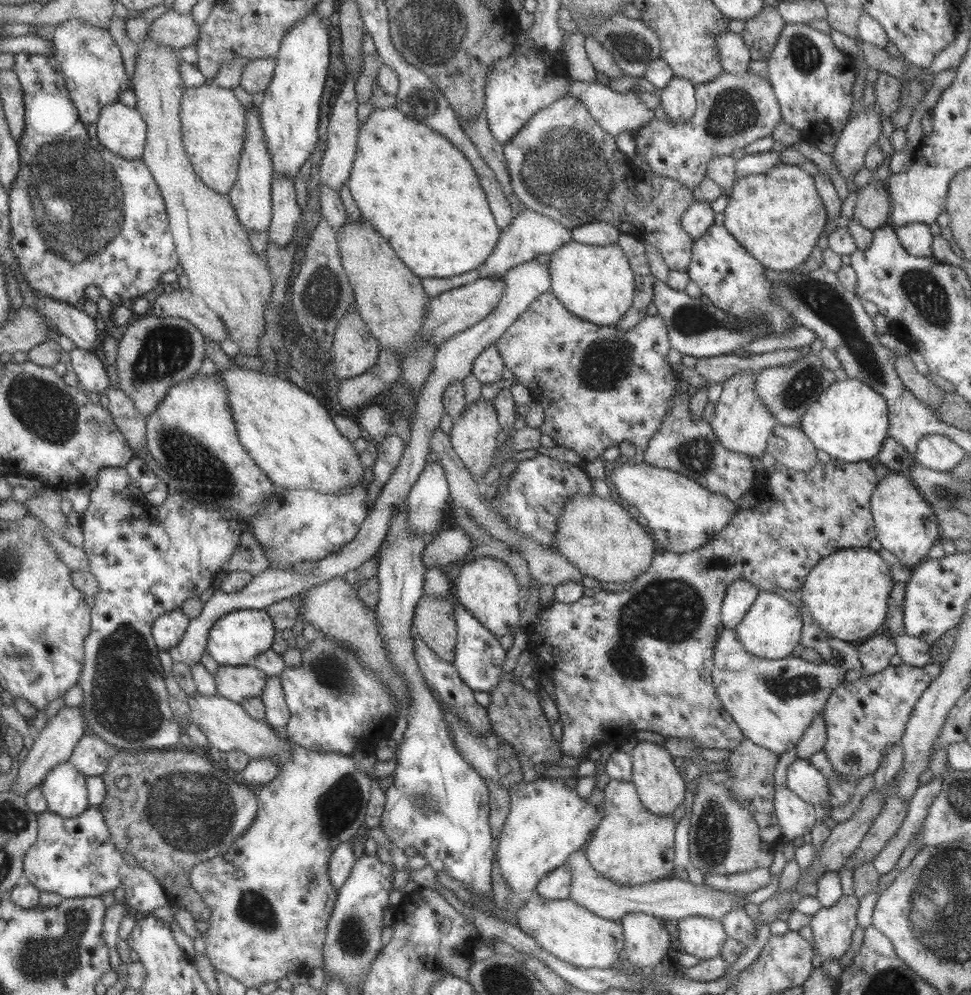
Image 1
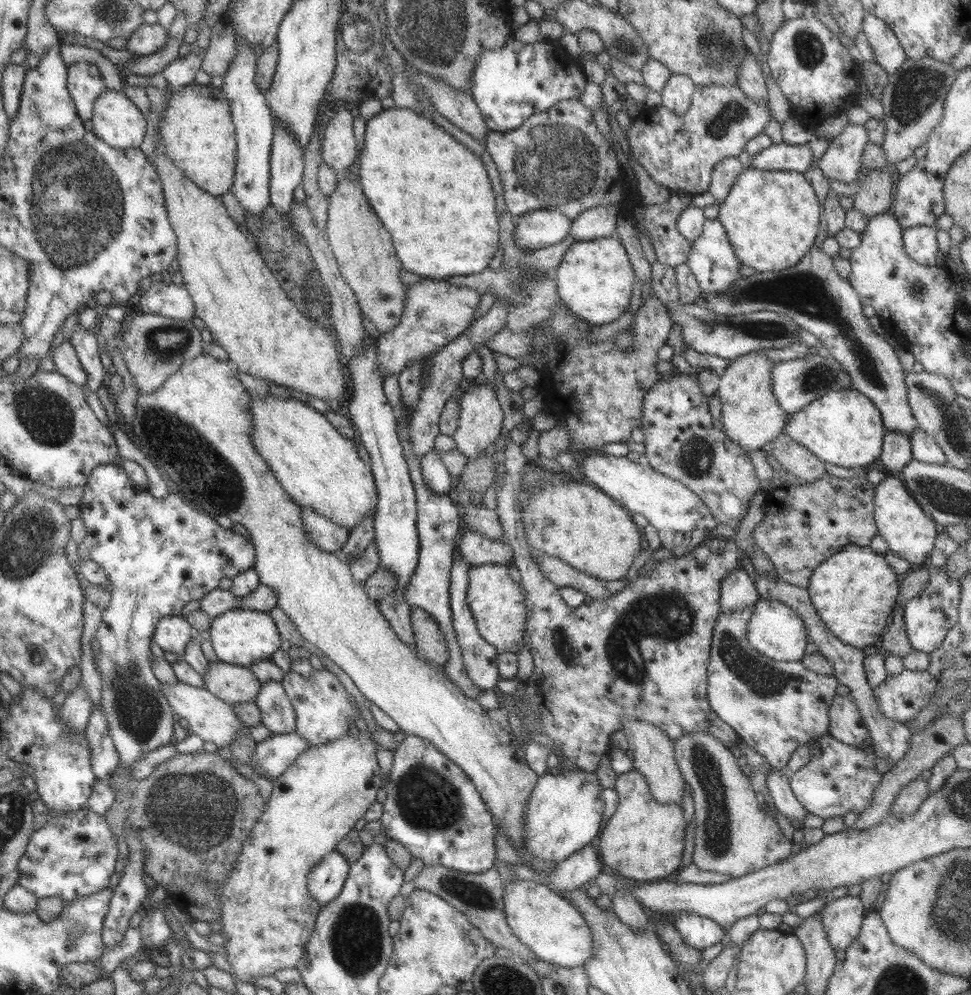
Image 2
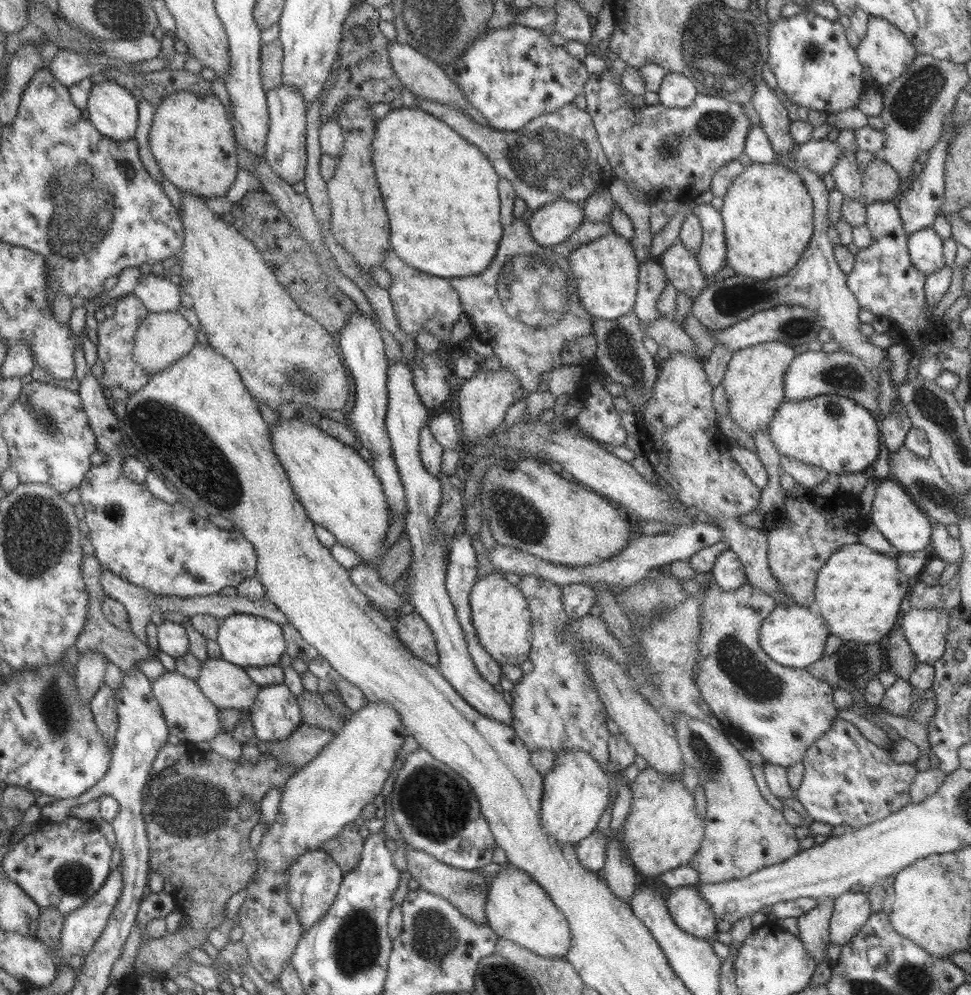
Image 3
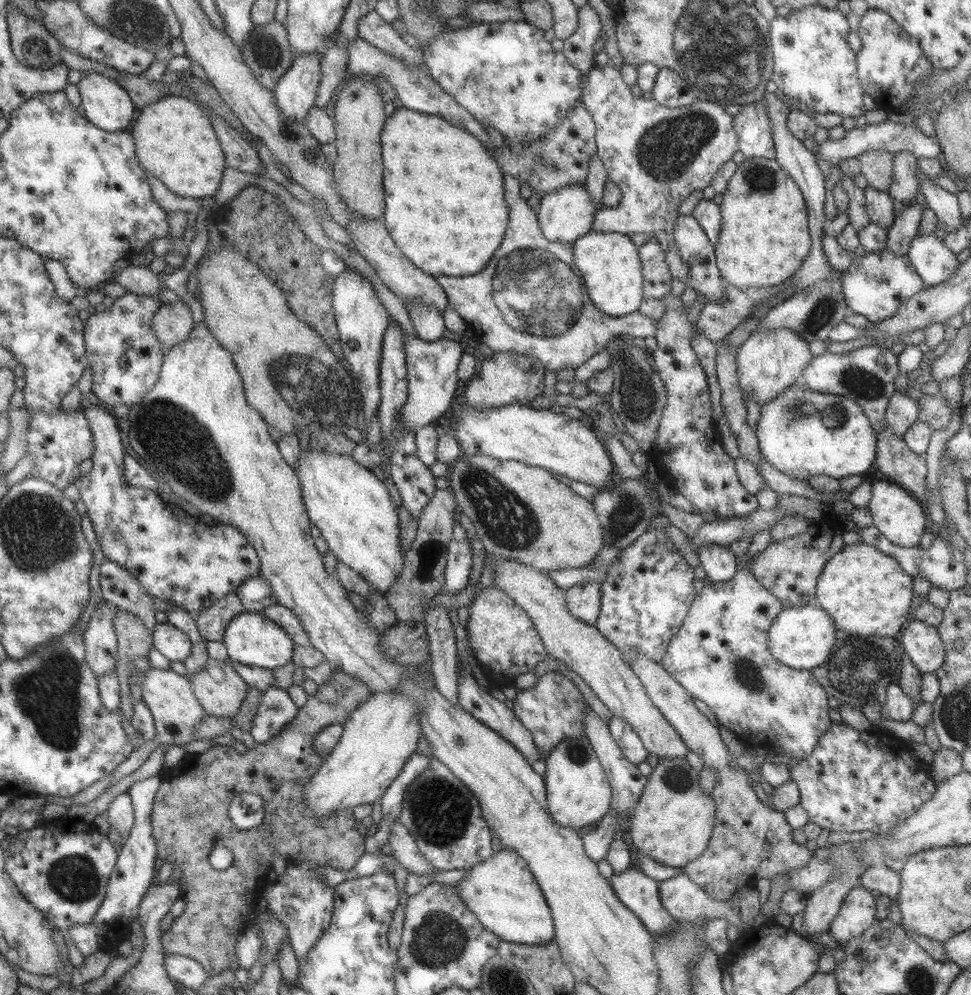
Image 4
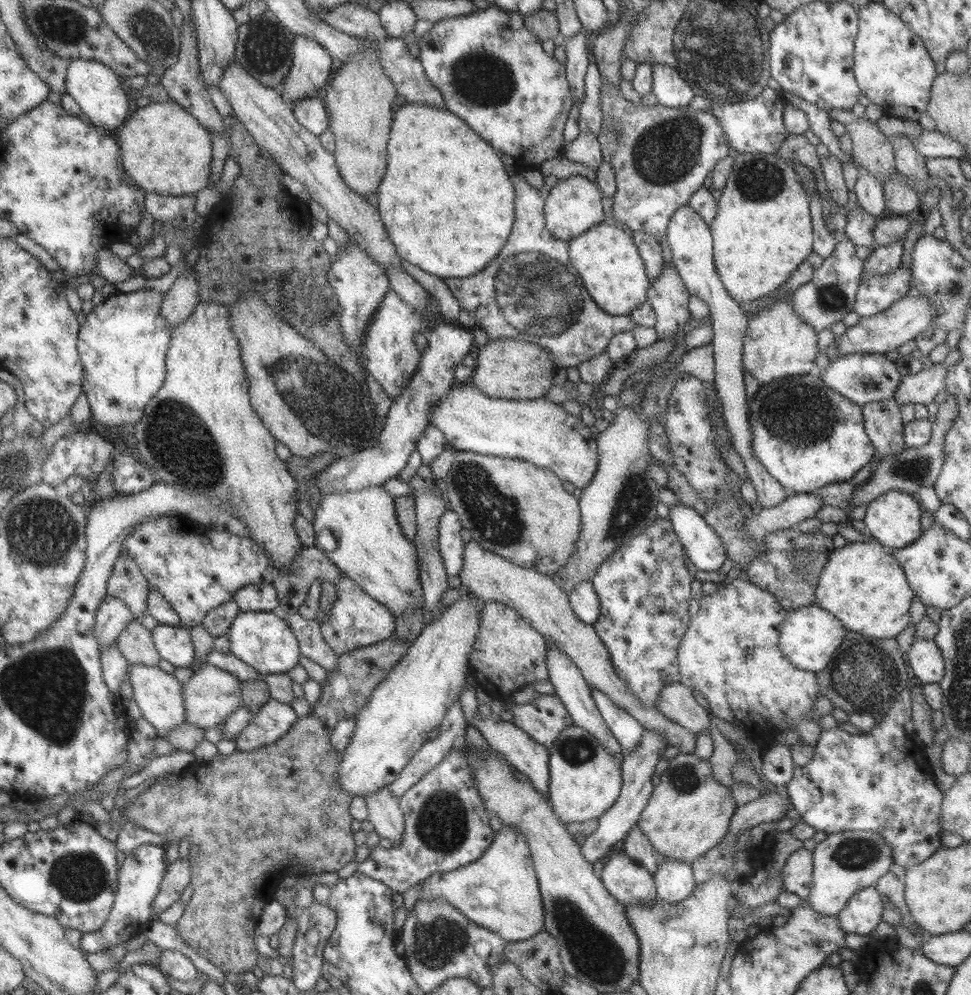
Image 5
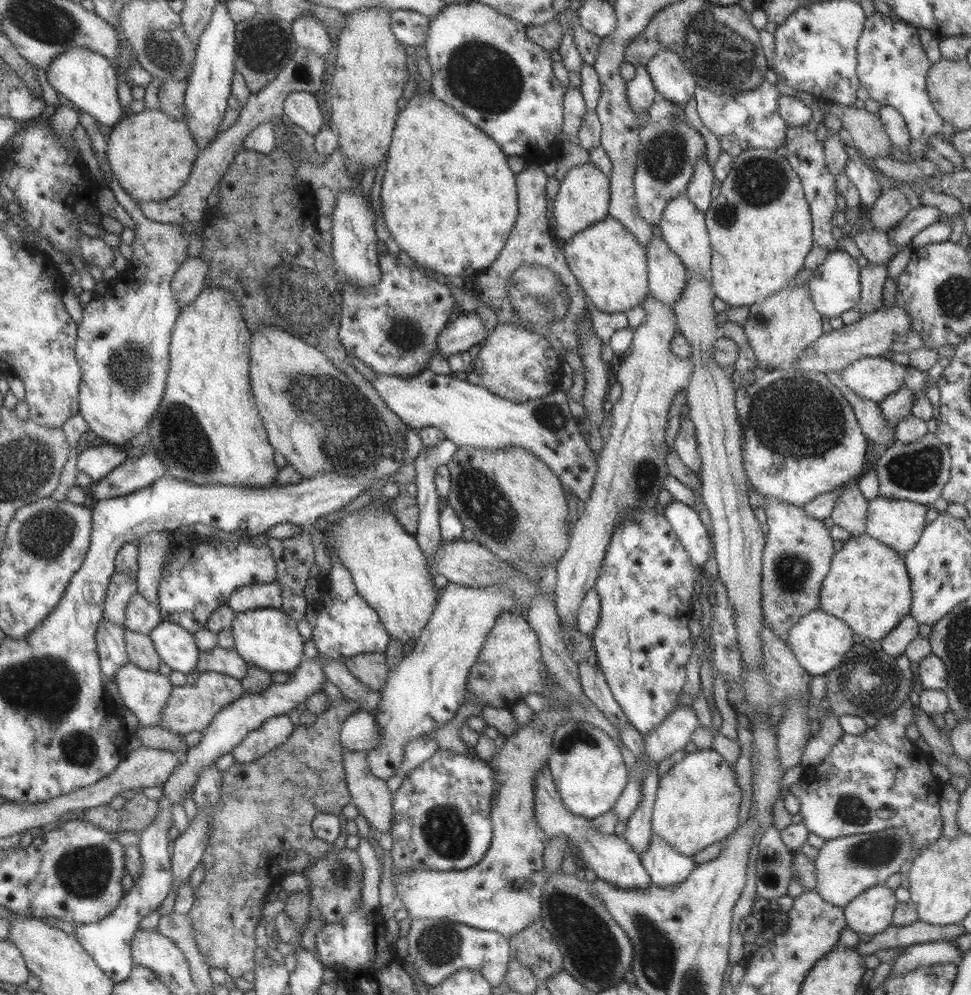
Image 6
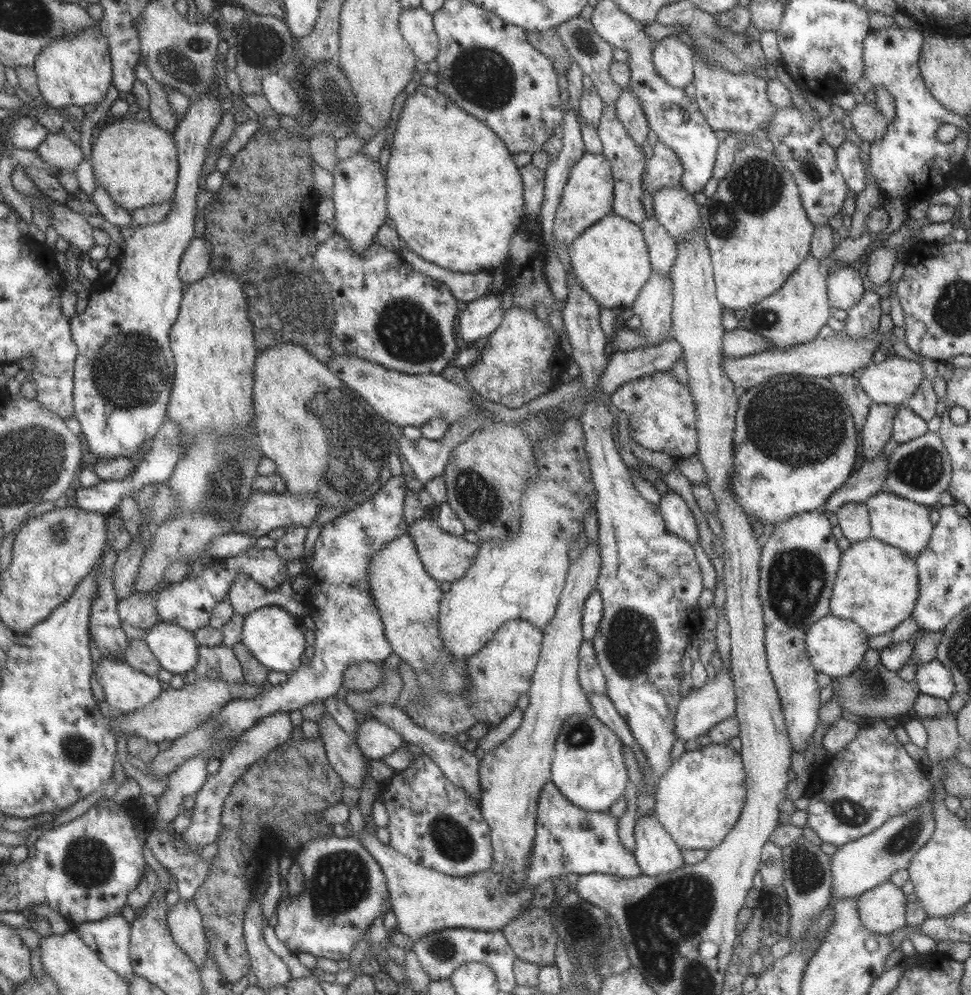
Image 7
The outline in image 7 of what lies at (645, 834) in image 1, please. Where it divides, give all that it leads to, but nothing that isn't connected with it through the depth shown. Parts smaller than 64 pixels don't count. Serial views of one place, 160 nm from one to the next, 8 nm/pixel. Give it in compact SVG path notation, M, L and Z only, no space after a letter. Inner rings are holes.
M710 742L707 746L683 751L677 759L672 761L665 774L657 780L653 811L666 833L681 850L708 851L722 841L740 817L741 809L746 801L745 777L740 754L733 751L728 744Z

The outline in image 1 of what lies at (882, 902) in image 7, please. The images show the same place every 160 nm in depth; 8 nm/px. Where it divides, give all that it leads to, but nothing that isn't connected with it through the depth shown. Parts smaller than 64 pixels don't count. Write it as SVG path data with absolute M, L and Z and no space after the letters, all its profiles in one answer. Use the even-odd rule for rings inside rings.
M842 895L833 906L817 910L809 922L813 950L822 960L839 959L851 946L858 899Z

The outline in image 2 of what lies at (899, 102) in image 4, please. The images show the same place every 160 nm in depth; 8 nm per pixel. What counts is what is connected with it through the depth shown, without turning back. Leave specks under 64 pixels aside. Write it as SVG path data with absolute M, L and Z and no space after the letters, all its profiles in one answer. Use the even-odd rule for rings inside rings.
M865 13L862 31L866 34L872 61L889 75L893 74L907 59L893 31L874 14Z

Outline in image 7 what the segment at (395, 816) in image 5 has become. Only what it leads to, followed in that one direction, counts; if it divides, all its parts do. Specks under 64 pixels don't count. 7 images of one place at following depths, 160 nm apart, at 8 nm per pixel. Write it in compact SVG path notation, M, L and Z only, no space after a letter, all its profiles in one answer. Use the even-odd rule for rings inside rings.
M327 712L318 718L316 723L319 729L318 738L324 744L326 759L331 768L346 786L356 788L357 792L360 792L362 776L367 771L362 752Z

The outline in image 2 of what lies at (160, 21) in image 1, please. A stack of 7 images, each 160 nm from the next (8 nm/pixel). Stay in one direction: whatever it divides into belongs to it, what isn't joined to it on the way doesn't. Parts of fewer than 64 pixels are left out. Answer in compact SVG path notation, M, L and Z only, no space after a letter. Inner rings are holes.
M144 23L126 38L124 50L138 56L154 54L165 45L166 32L167 30L157 23L153 25Z

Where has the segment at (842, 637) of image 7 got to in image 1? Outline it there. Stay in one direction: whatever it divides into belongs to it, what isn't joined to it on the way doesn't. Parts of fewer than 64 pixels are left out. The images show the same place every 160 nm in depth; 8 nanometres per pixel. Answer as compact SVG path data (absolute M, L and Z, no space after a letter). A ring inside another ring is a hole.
M759 591L741 622L734 628L743 648L753 656L769 660L785 658L800 643L802 620L795 605L774 592Z

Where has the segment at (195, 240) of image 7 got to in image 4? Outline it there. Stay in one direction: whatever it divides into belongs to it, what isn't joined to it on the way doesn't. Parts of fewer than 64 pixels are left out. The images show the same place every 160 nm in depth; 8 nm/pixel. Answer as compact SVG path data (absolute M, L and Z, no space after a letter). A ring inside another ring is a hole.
M181 301L162 303L155 311L151 324L157 340L166 350L183 342L194 325L191 310Z

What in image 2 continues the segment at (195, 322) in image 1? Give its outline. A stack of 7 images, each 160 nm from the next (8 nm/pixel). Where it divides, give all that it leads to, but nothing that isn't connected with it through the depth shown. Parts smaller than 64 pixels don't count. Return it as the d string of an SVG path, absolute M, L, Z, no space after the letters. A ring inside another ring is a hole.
M154 278L151 285L139 296L139 310L167 318L191 320L194 308L187 289L182 285L165 283Z

